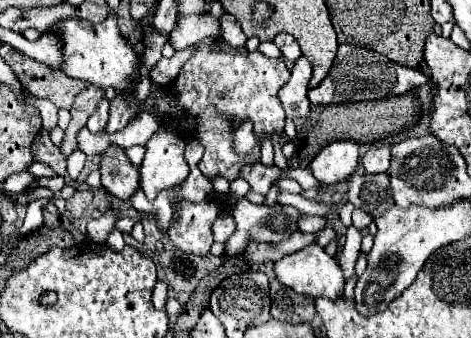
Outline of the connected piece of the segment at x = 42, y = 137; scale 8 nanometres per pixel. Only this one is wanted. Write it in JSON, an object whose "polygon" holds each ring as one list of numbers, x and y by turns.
{"polygon":[[41,128,37,132,37,136,35,136,33,154,35,154,35,160,37,162,43,162,43,164,51,166,57,174,63,174,65,172,65,160,61,158,63,154,59,154,59,148,51,142,49,132,45,128]]}

